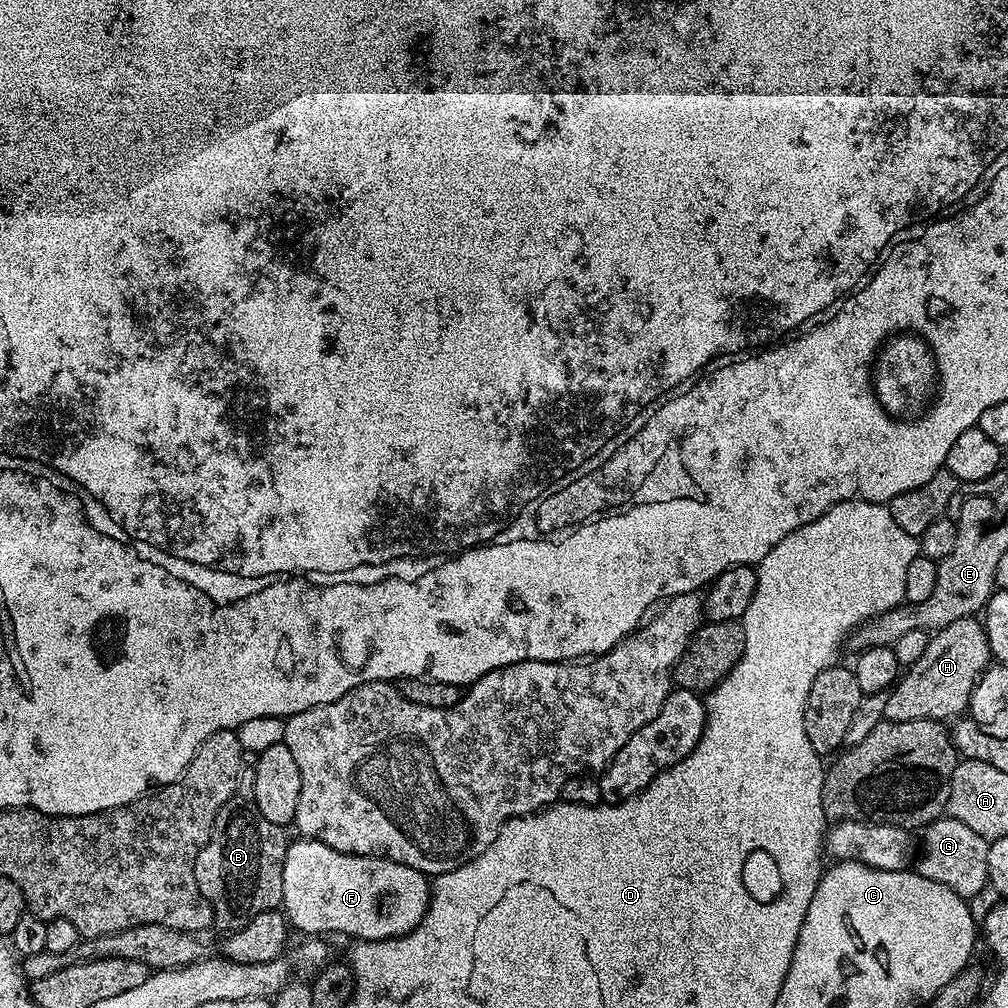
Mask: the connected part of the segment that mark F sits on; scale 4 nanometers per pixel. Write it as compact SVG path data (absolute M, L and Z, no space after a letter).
M296 838L291 841L288 845L288 849L286 850L286 858L284 859L284 869L282 870L282 894L284 895L284 903L282 905L282 911L291 927L293 929L296 928L300 932L308 932L304 933L307 934L309 937L316 938L319 937L321 934L328 934L324 932L337 932L340 936L356 936L352 937L355 938L357 941L361 940L389 940L390 938L398 938L399 936L404 936L410 930L414 930L420 923L422 922L422 918L426 914L426 910L428 909L428 902L432 898L432 890L430 887L430 880L429 877L425 876L423 872L419 872L418 870L414 870L410 866L406 866L405 864L399 864L398 862L394 862L393 860L386 860L383 856L355 856L354 854L346 854L345 852L339 852L338 850L334 850L330 846L326 846L322 842L318 842L317 840L309 840L307 838Z

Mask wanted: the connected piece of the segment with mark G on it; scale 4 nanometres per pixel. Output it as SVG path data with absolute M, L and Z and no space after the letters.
M941 818L927 825L923 829L922 835L924 835L924 849L921 852L919 849L918 859L914 864L915 871L919 872L920 875L930 878L950 890L954 890L954 894L965 898L978 894L980 890L989 885L987 872L989 841L984 840L982 834L974 834L974 830L970 830L970 826L962 826L962 822L958 822L957 820Z

